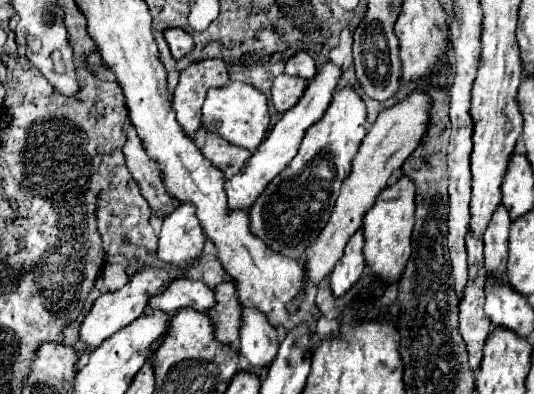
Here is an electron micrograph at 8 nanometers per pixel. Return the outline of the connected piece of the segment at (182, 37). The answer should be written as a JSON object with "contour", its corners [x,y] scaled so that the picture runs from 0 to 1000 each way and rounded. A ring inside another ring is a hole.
{"contour":[[[313,71],[313,76],[305,76],[305,91],[309,91],[309,102],[316,112],[316,127],[320,127],[320,142],[328,152],[339,152],[361,122],[361,96],[346,76]]]}

